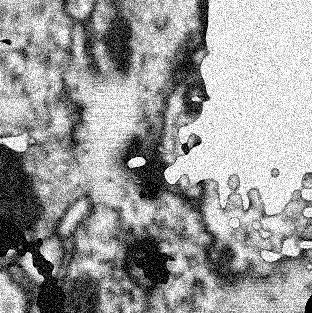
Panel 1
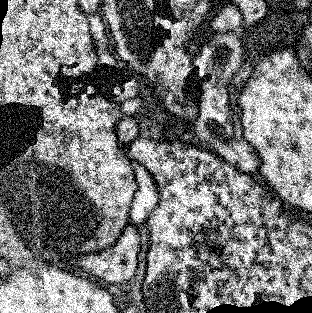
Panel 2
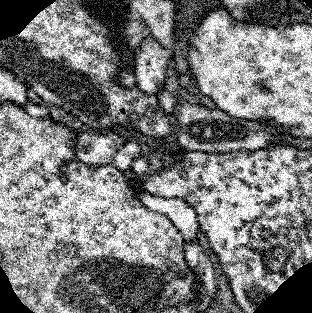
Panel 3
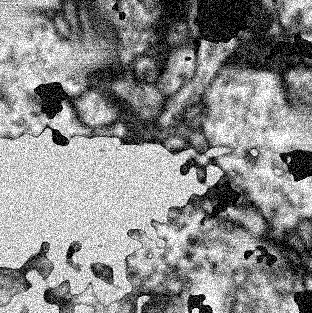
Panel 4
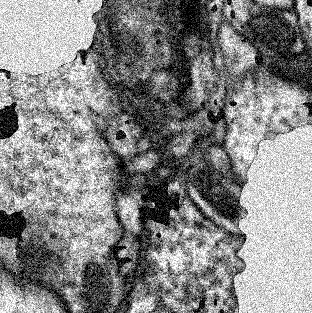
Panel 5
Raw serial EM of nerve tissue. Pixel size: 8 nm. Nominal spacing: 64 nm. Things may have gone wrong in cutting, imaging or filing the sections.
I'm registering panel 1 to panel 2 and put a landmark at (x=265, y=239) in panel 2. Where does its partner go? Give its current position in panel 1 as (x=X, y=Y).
(x=192, y=275)

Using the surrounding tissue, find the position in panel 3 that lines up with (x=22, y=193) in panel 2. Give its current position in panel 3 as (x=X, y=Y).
(x=82, y=294)

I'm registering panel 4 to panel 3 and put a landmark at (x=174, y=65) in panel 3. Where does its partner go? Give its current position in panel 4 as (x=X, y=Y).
(x=198, y=91)

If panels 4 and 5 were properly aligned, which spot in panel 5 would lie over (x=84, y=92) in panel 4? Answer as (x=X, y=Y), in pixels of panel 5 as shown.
(x=106, y=107)

